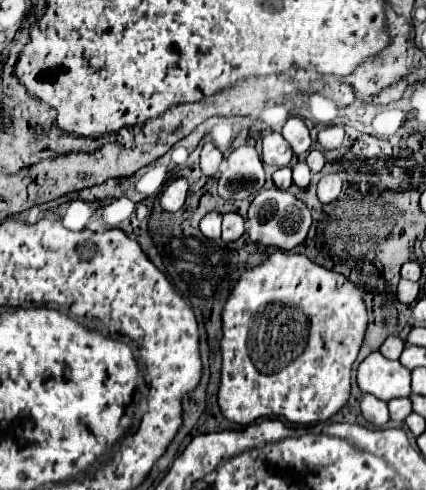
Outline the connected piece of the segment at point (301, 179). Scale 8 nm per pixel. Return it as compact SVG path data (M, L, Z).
M295 163L295 165L293 165L293 183L295 183L297 187L305 189L305 187L309 185L309 181L311 181L311 171L309 171L309 167L307 167L305 163Z

